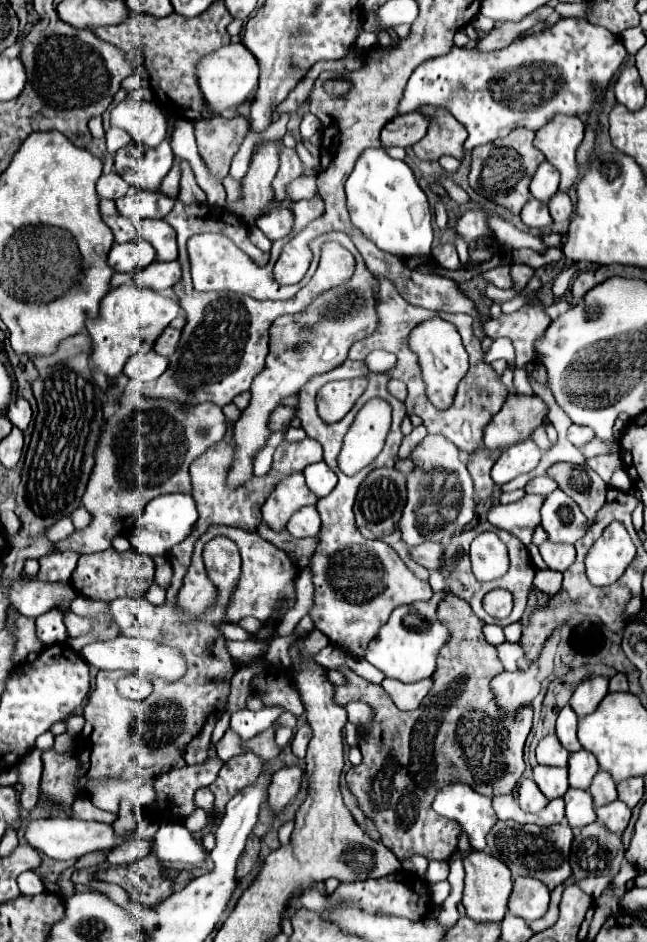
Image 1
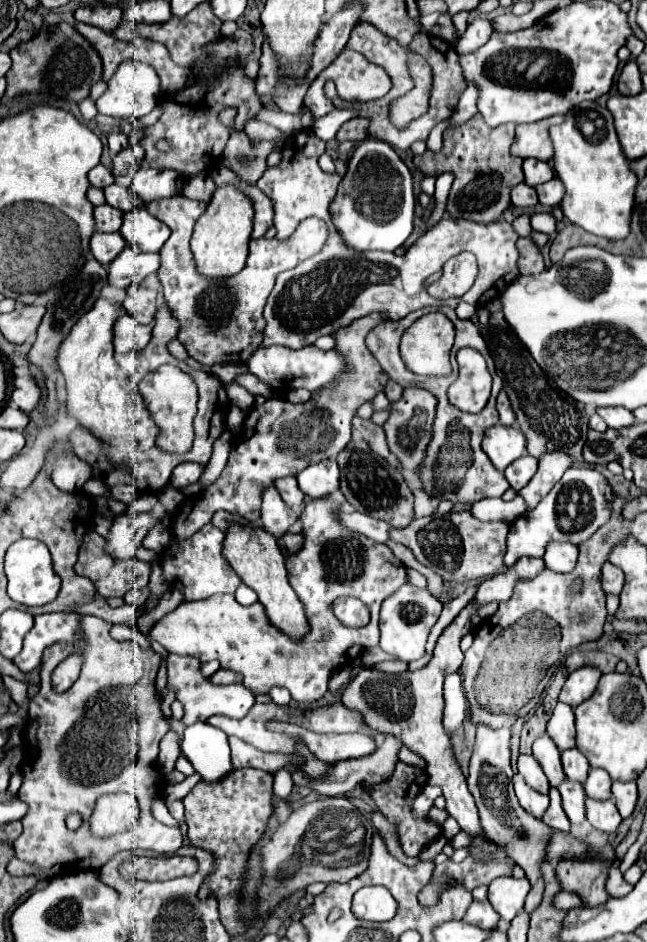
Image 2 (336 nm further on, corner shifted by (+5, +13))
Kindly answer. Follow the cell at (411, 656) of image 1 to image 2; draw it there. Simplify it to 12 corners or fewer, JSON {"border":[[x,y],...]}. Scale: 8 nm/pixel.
{"border":[[401,586],[381,606],[381,650],[425,654],[443,604],[427,588]]}

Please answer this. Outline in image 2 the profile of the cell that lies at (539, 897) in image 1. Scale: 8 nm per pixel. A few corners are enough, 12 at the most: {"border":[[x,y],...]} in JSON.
{"border":[[501,876],[489,884],[489,902],[505,922],[523,910],[531,884]]}

